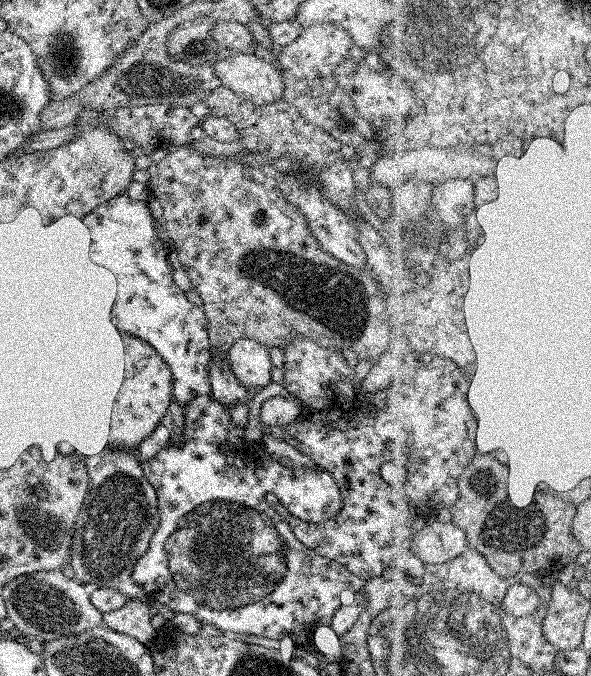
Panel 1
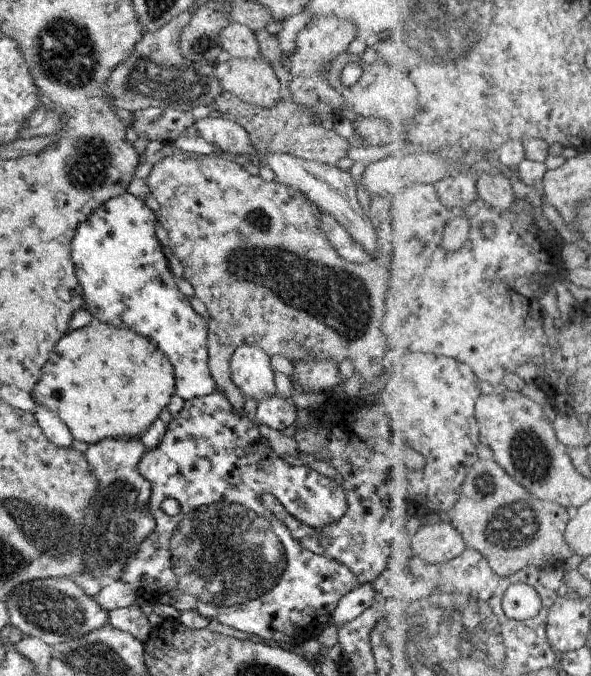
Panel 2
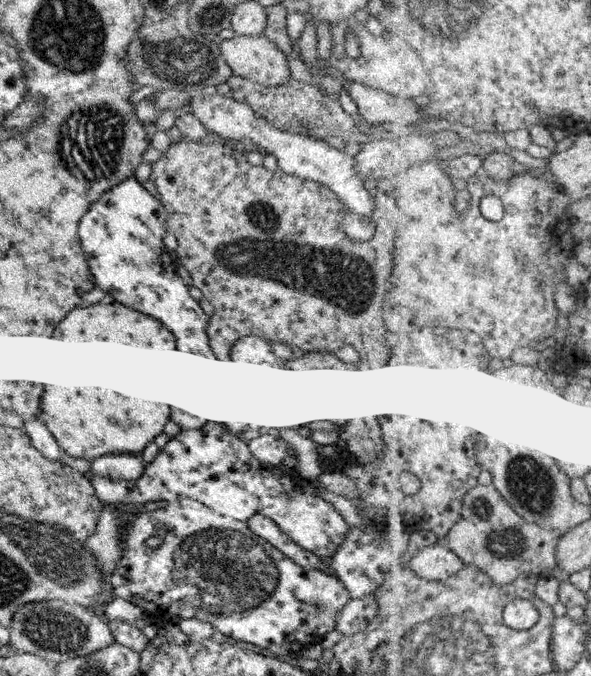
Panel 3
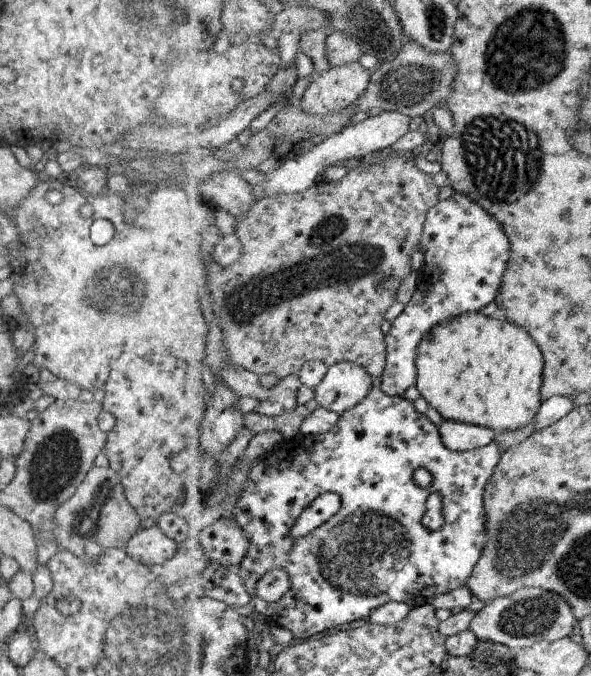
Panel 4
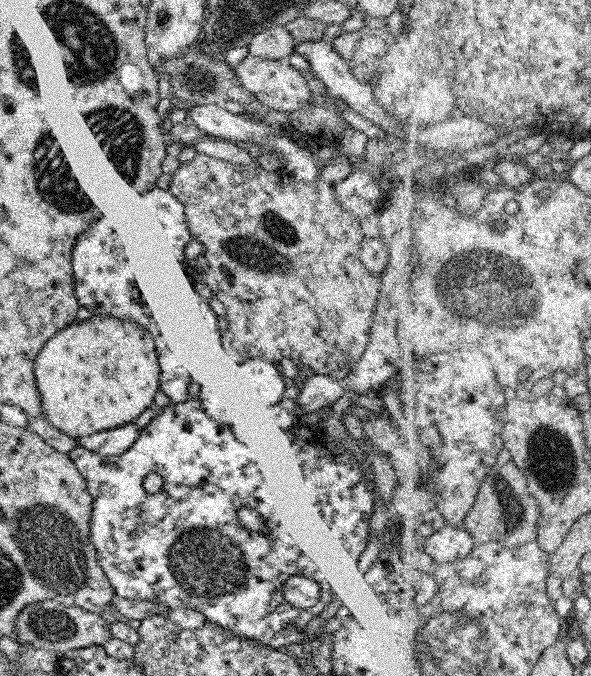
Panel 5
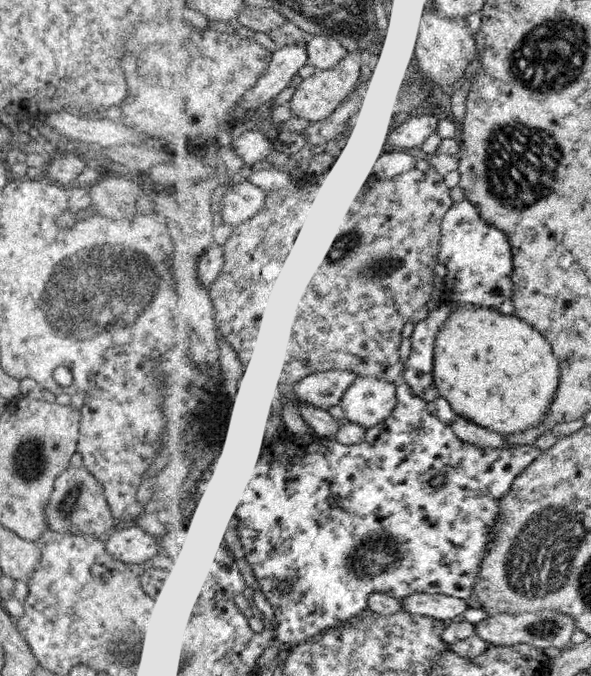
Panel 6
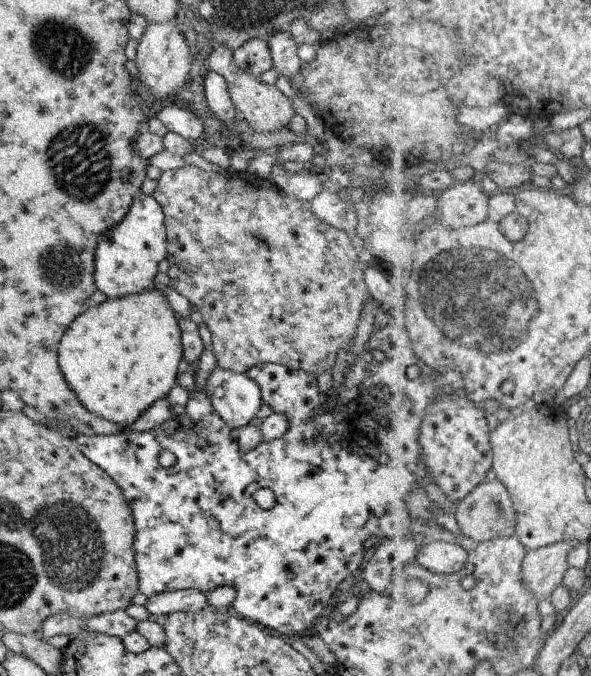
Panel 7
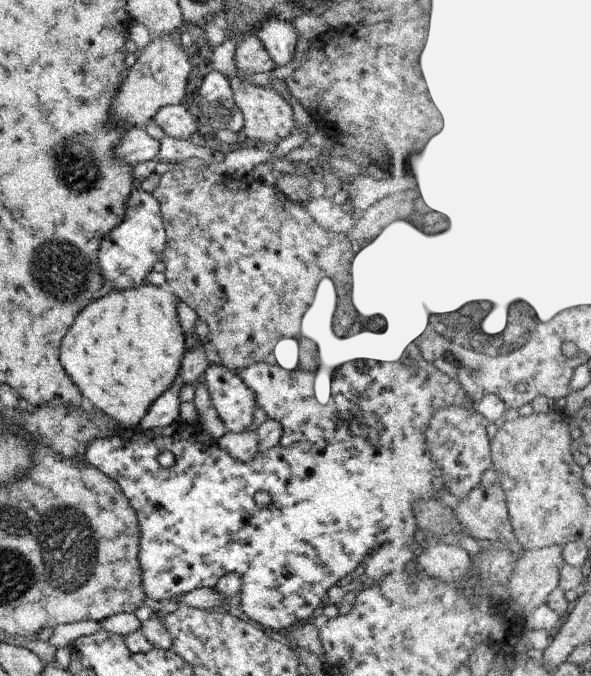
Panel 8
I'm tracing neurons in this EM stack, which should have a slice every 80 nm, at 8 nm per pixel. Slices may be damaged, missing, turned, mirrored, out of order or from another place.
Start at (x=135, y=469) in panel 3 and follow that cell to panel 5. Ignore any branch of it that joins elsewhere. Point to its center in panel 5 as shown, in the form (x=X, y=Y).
(x=115, y=441)

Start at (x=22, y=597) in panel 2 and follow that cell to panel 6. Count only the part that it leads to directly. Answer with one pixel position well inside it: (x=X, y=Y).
(x=548, y=629)

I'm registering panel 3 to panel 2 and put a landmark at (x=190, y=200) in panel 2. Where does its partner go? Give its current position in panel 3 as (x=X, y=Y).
(x=191, y=193)

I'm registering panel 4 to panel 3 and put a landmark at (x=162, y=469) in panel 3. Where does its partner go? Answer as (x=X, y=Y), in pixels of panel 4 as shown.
(x=423, y=441)

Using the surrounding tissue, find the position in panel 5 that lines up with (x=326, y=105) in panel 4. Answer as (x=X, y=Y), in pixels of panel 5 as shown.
(x=283, y=95)

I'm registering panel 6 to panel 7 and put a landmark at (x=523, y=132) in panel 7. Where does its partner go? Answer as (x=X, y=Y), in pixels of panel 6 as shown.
(x=47, y=125)

